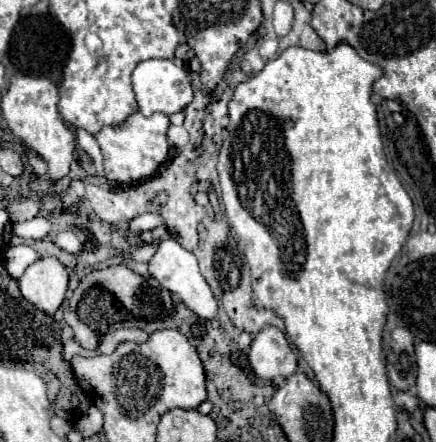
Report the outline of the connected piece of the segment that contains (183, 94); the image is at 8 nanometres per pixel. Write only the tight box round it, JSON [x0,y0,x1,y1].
[132,59,194,117]

